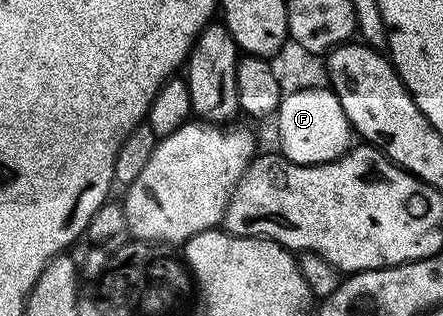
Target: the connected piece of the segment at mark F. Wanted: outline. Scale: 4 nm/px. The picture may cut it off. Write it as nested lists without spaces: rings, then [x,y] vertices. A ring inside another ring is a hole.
[[[332,89],[291,91],[277,106],[277,142],[280,153],[296,166],[319,165],[335,161],[351,146],[351,127]]]

